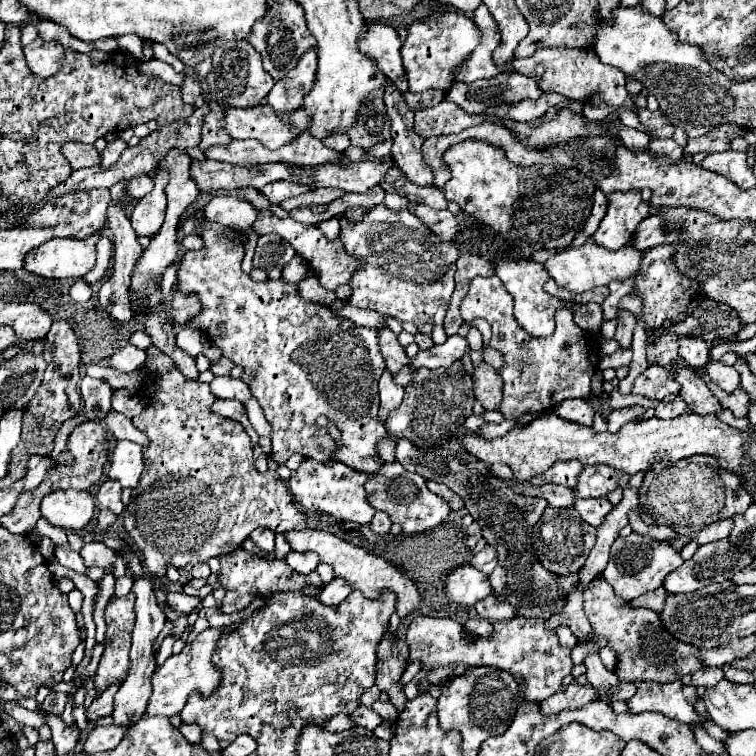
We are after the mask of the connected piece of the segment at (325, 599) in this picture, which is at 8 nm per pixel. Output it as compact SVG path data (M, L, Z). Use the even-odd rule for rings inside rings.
M334 578L332 582L328 582L328 584L322 588L318 600L320 600L324 606L338 606L350 592L352 592L352 588L346 584L344 578Z

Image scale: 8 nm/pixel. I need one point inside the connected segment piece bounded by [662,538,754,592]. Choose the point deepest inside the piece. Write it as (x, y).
(718, 561)

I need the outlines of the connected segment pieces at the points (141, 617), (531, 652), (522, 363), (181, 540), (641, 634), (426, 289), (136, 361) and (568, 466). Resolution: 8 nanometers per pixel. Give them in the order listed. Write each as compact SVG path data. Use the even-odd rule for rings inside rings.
M124 550L122 558L128 562L128 570L134 576L132 594L136 596L136 626L134 626L134 632L132 632L132 648L130 648L130 662L132 664L130 664L130 672L126 676L124 684L120 686L120 690L116 692L112 718L114 718L116 726L128 728L128 726L136 724L144 716L144 712L146 712L146 704L148 704L148 698L150 698L150 676L156 670L156 660L154 660L154 654L152 654L152 644L154 644L158 632L164 628L166 616L164 616L162 608L156 602L152 582L146 578L144 566L142 566L138 554Z
M418 616L410 624L406 636L406 642L410 646L410 662L422 660L424 670L432 670L452 662L460 666L496 666L510 674L520 674L526 680L526 698L536 702L550 698L562 686L562 678L572 672L572 650L560 646L556 632L548 630L544 626L544 620L516 616L510 622L494 624L494 630L496 632L490 640L476 638L474 642L468 642L456 620Z
M476 276L460 304L460 314L464 320L484 318L492 326L490 346L504 358L504 366L498 370L498 376L502 378L502 402L498 410L502 412L504 420L518 422L526 414L548 412L566 398L586 400L598 412L600 398L590 392L590 378L596 370L596 356L590 348L590 334L586 342L586 332L574 324L574 312L570 308L558 308L554 334L548 338L534 338L516 322L512 308L512 296L496 276Z
M172 370L172 372L166 372L160 376L160 382L162 382L162 392L158 392L158 396L152 396L152 404L150 408L146 408L140 416L134 418L134 426L138 430L142 430L148 438L150 438L150 444L144 448L144 474L142 474L142 480L138 484L138 488L134 488L132 492L132 500L130 504L124 508L122 512L122 520L124 520L124 528L128 532L128 536L134 540L134 546L136 550L140 550L142 554L142 560L144 560L144 566L150 570L152 576L164 580L166 576L166 566L168 564L174 564L176 568L182 568L186 564L196 564L196 562L206 562L208 558L214 558L214 556L222 556L222 554L230 554L234 552L248 536L254 528L258 526L264 526L264 528L270 528L274 532L288 532L288 530L302 530L306 526L306 516L298 512L298 508L294 506L294 502L290 500L290 494L284 486L282 480L278 480L276 476L272 476L270 472L266 474L260 474L254 466L254 460L252 460L252 442L250 442L250 436L246 434L246 430L242 428L240 422L234 422L234 420L228 420L228 418L222 418L214 412L210 412L210 404L216 400L214 394L210 392L210 386L208 384L202 384L198 380L188 380L182 376L182 372L178 370Z
M594 580L590 584L590 592L586 592L584 614L588 616L594 632L598 632L598 640L606 638L608 646L618 654L618 680L620 682L636 682L636 680L652 680L652 682L674 682L686 674L698 672L700 664L694 660L694 646L674 640L658 620L658 614L646 608L630 608L626 600L618 600L610 584L602 580Z
M380 204L374 206L362 222L344 218L340 226L346 252L358 256L364 264L350 282L354 294L348 302L358 308L388 314L400 322L412 322L418 332L430 336L432 328L442 324L454 292L454 272L460 254L458 246L440 240L412 212L388 210Z
M128 344L128 346L124 346L120 352L116 352L114 356L110 356L108 362L110 362L110 366L114 366L114 368L118 368L118 370L134 372L134 370L138 370L138 368L146 362L146 356L148 356L146 350Z
M558 460L554 466L550 466L546 472L536 474L530 478L528 484L532 486L542 486L544 482L552 482L552 484L560 484L560 486L568 486L572 488L572 484L578 482L578 474L582 472L582 464L578 464L578 460Z

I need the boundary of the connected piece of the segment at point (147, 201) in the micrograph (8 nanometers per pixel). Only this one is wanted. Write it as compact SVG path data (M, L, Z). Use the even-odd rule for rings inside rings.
M162 168L160 172L154 174L152 180L154 180L152 192L142 200L138 200L138 204L130 214L132 228L138 232L138 236L154 236L164 222L164 212L166 212L164 188L168 186L168 170Z

